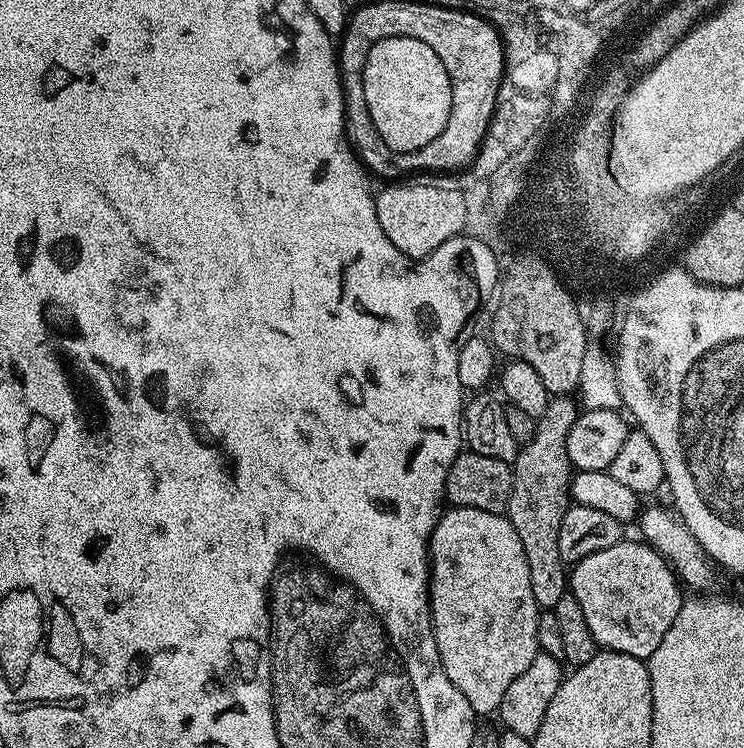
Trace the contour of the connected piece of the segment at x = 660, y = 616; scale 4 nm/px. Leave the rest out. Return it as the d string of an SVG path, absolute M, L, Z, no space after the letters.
M622 538L606 550L598 550L575 561L570 568L570 594L576 599L578 606L582 606L586 626L590 626L590 634L594 634L596 645L609 652L630 654L646 662L654 654L654 650L658 650L658 642L662 642L674 618L678 618L678 610L684 604L686 596L675 572L664 561L662 554L658 554L658 550L654 550L649 544L636 540Z

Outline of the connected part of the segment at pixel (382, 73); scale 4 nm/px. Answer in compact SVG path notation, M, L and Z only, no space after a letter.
M387 36L378 42L374 42L374 46L368 51L368 57L364 59L364 86L366 107L370 112L370 118L373 119L373 126L375 130L378 130L378 134L381 136L382 141L385 142L386 146L388 146L392 152L413 152L422 146L426 146L430 142L434 142L434 138L438 138L438 134L442 134L442 130L450 118L452 83L446 74L446 66L442 66L438 54L434 54L434 50L430 50L430 46L426 46L426 42L418 42L416 36Z

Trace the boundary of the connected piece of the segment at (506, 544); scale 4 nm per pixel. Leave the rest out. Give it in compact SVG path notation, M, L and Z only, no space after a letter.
M449 507L441 511L432 536L428 539L428 559L430 561L430 575L428 578L428 602L432 606L432 629L438 646L438 654L442 662L442 670L462 694L466 694L466 702L475 710L477 717L484 718L487 712L495 713L499 709L506 689L510 682L518 678L534 662L534 658L541 651L538 640L538 622L541 608L534 602L534 590L530 590L530 566L526 566L526 550L522 550L522 538L518 538L518 530L509 522L507 515L490 514L486 510L473 508Z

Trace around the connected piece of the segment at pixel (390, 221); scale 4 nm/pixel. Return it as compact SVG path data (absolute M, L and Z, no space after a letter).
M437 182L431 184L392 184L375 193L378 226L402 250L413 258L428 256L442 242L461 235L465 231L466 202L457 191L445 190Z

